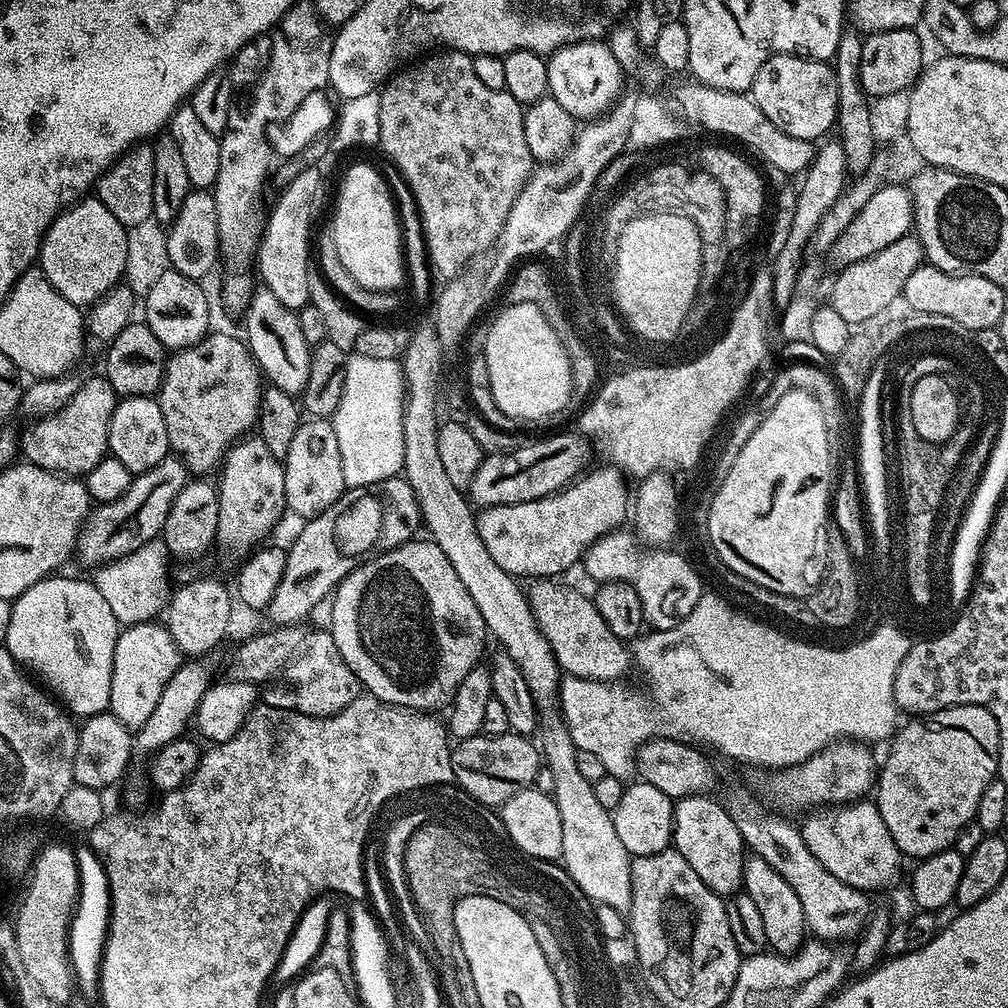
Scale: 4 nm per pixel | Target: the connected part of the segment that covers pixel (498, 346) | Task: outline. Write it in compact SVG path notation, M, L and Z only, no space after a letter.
M508 304L484 336L482 355L490 390L502 414L517 422L556 416L573 399L571 366L555 331L533 304Z

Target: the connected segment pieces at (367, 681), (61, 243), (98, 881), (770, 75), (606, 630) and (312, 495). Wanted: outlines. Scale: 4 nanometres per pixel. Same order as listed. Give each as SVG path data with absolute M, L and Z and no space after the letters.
M413 538L394 550L372 557L337 586L330 597L330 631L346 666L360 679L360 687L367 695L395 708L432 714L437 711L435 708L447 709L451 705L462 678L481 663L486 629L478 606L474 606L474 598L466 594L466 586L454 574L450 558L438 550L432 539L420 539Z
M81 198L65 208L46 230L40 243L38 266L62 298L77 306L91 306L121 283L126 266L127 234L128 229L100 200Z
M81 844L73 849L76 869L79 874L79 894L73 909L72 921L69 924L68 952L72 964L75 987L88 998L99 995L99 976L101 958L104 955L104 944L107 940L108 923L111 920L111 896L109 880L105 868L91 847Z
M772 56L758 70L754 78L750 95L758 110L778 126L790 138L802 138L803 140L819 141L827 137L828 131L833 131L836 124L836 115L839 112L839 94L838 82L836 81L836 72L831 63L822 60L809 60L807 56Z
M536 578L527 585L528 605L536 619L538 630L550 642L554 658L560 663L561 673L577 676L583 680L620 682L630 668L630 648L625 641L614 635L602 614L598 614L595 599L583 596L572 588L567 588L556 578Z
M305 419L290 441L290 450L283 460L286 478L287 511L296 516L311 518L322 514L346 489L342 478L342 454L338 454L338 438L334 438L334 426L331 419Z

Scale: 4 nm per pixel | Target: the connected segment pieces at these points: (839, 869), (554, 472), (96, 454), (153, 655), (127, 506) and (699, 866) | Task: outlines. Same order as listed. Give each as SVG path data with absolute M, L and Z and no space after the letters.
M871 799L820 806L809 812L812 813L805 818L804 824L799 825L800 833L814 858L818 858L834 878L869 894L890 887L899 878L901 850L894 838L890 838L890 830L886 830L886 822L882 822L882 814Z
M552 436L549 440L536 440L533 444L525 442L522 450L485 455L484 461L478 466L478 474L474 474L466 489L471 503L483 510L499 504L530 502L568 487L589 467L589 441L576 436Z
M103 374L85 379L80 388L72 395L70 402L62 406L52 416L36 418L19 437L18 448L27 463L44 468L61 476L83 478L98 462L109 455L108 427L117 402L114 386Z
M160 622L129 624L121 631L114 646L114 670L110 682L108 711L129 730L141 728L150 718L166 682L180 669L182 653L167 627Z
M179 458L163 460L158 462L158 466L139 473L126 494L122 494L114 502L101 504L89 511L84 527L80 529L80 537L76 539L75 555L78 560L80 556L84 564L108 564L138 550L138 546L146 546L146 542L157 539L164 531L166 514L170 514L174 498L178 498L189 479L188 467Z
M701 794L698 796L681 796L675 801L676 809L674 810L674 830L672 831L672 843L676 851L690 862L694 874L710 886L719 896L731 898L741 891L744 883L744 861L746 859L746 845L734 818L730 818L727 807L716 800L711 800L711 795Z

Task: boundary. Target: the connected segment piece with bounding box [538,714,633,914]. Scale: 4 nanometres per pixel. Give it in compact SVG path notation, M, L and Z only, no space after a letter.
M556 714L545 715L539 736L538 747L550 774L554 774L556 779L554 799L558 806L558 818L562 818L562 867L591 901L614 906L614 910L627 914L632 905L633 857L618 839L612 812L599 804L593 784L582 778L576 758L578 745L570 738L563 719Z

